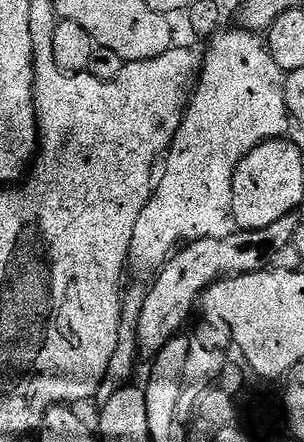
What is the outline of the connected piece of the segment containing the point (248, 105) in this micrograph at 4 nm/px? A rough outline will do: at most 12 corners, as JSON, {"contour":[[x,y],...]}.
{"contour":[[211,38],[134,223],[133,266],[213,236],[255,145],[287,134],[265,38]]}

